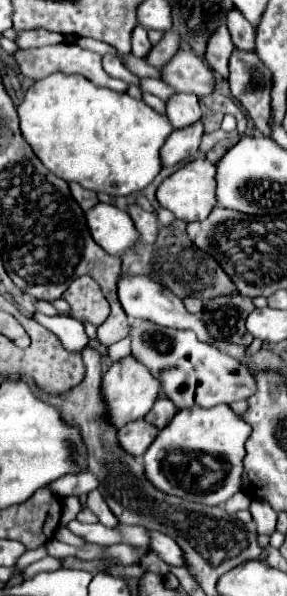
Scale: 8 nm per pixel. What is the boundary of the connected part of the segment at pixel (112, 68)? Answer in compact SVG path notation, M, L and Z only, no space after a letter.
M111 53L103 55L103 69L105 69L105 73L109 73L109 75L115 77L115 79L121 79L121 81L125 81L125 83L129 83L129 85L139 87L139 77L133 75L133 73L121 63L121 59L119 59L117 55L111 55Z

